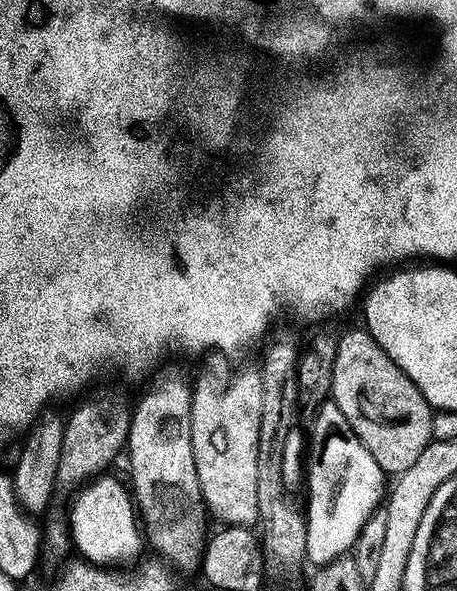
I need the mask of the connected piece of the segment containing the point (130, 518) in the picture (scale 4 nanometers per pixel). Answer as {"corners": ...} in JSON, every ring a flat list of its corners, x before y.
{"corners":[[98,476,76,491,77,499,67,513,67,521,72,545,78,550,76,553,96,566,113,568,118,565,116,562,136,563,142,557,143,534,130,487,109,477]]}

